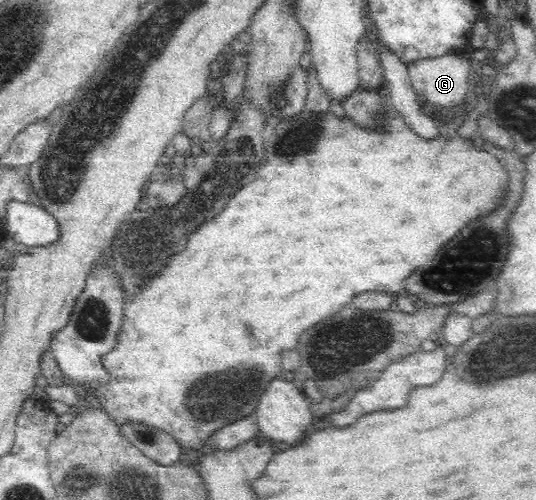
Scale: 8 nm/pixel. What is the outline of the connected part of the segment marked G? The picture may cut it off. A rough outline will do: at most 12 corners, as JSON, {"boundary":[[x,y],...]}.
{"boundary":[[454,55],[418,59],[411,86],[442,109],[466,106],[476,67]]}

